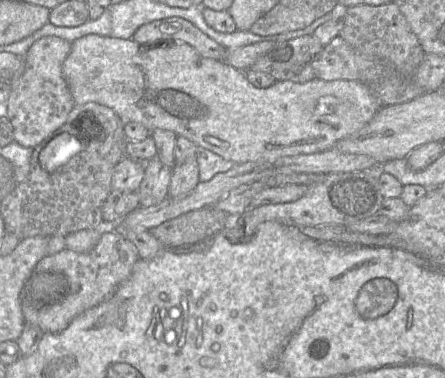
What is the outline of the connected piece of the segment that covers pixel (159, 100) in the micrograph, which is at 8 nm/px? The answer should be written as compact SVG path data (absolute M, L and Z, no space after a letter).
M88 34L82 36L71 44L71 50L62 65L65 81L70 89L76 105L87 102L96 102L110 107L123 122L137 122L144 125L150 132L155 129L164 129L174 132L177 136L184 136L197 146L208 149L225 160L235 164L255 162L272 165L282 157L316 154L327 151L335 144L362 129L379 111L381 105L374 95L371 87L356 80L325 81L315 78L306 83L293 81L275 81L270 87L257 88L247 79L245 72L227 64L223 60L215 60L201 56L192 46L184 42L165 41L159 45L140 44L135 40Z

